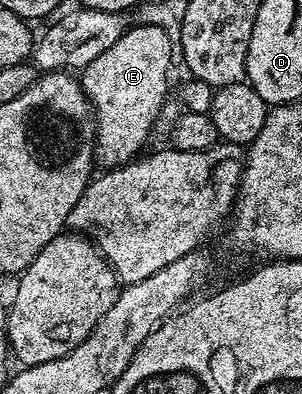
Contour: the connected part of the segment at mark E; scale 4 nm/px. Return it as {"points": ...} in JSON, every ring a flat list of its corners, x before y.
{"points":[[138,23,127,29,120,39,116,39,116,43,112,43,104,55,92,59,92,63,81,70,80,84,90,100,90,108,94,110,94,159,99,166,102,164,103,170,129,165,143,152,146,139,152,135,154,120,168,99,166,72,172,68,170,56,174,51,163,29]]}

